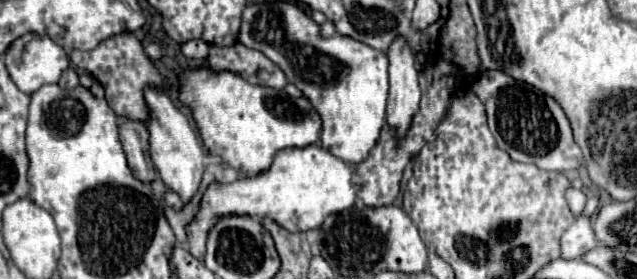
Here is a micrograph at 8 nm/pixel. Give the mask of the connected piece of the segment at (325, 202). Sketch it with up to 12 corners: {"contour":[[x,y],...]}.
{"contour":[[321,146],[281,150],[271,170],[211,184],[187,226],[205,256],[225,214],[307,232],[355,206],[353,166]]}

